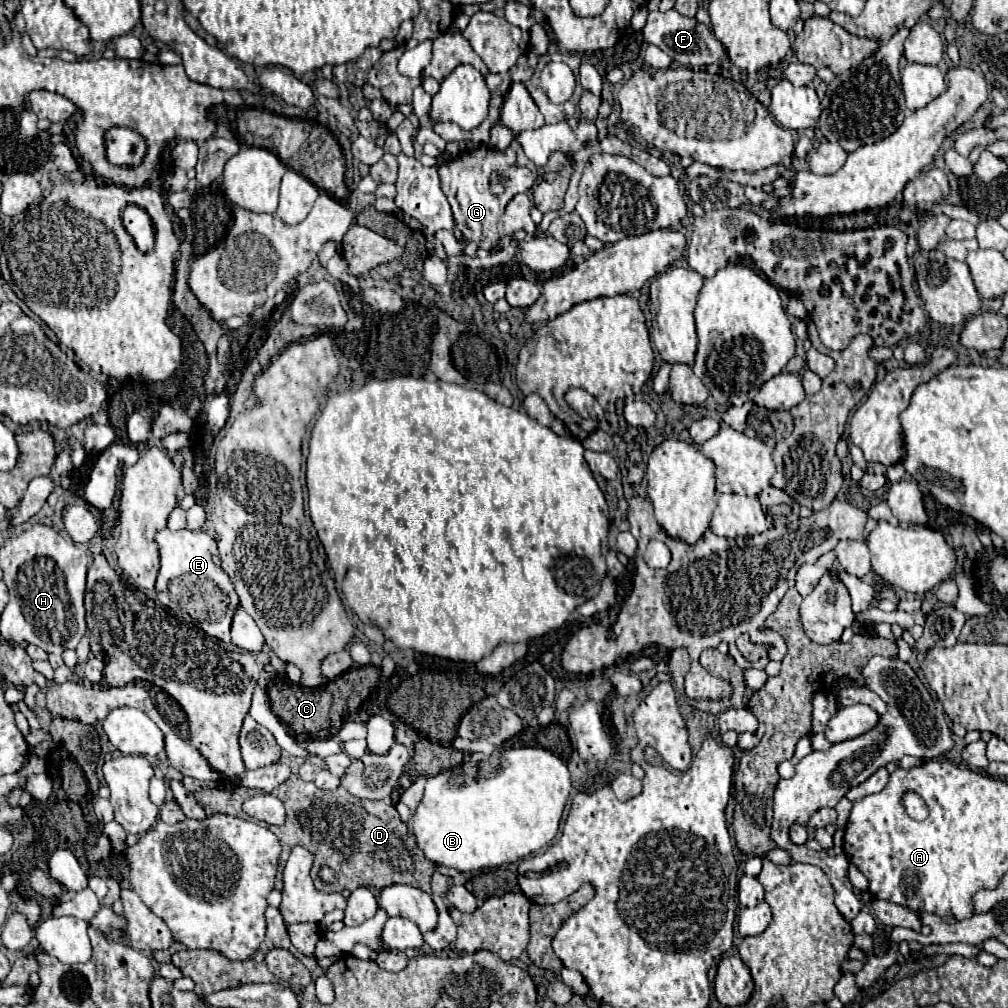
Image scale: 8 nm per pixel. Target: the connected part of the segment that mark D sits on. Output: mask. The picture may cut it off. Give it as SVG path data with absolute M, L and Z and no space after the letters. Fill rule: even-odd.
M291 774L283 785L273 789L273 795L277 795L287 809L287 821L281 827L273 827L273 833L279 837L283 847L275 889L283 887L281 869L285 867L285 859L289 857L291 847L303 845L315 855L311 877L321 891L353 891L361 885L383 889L387 885L405 883L431 893L431 873L435 863L429 861L417 847L415 835L409 833L393 805L385 801L361 801L343 787L335 789L333 797L329 791L319 789L313 782L301 780L298 774ZM325 865L335 871L335 883L327 883L319 877L319 869Z

